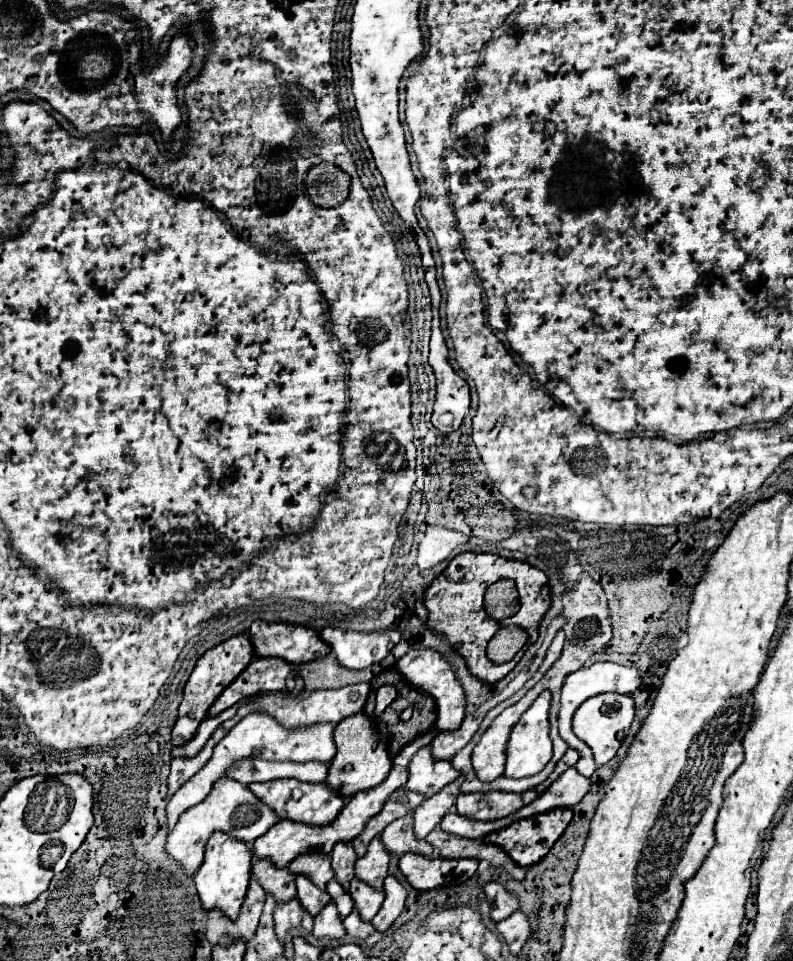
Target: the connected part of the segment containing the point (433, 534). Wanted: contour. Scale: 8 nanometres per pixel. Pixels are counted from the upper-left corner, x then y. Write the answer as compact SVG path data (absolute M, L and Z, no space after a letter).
M429 526L425 530L423 540L419 542L417 566L421 570L433 568L439 562L443 562L451 554L451 550L455 546L465 544L469 540L471 538L465 536L465 534L461 534L461 532L455 532L455 530L449 530L449 528L441 528L441 526Z

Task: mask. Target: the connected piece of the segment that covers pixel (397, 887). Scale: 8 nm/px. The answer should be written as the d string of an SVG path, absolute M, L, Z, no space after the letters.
M387 876L383 888L385 888L385 902L383 902L381 910L375 914L375 918L371 920L375 930L379 930L379 932L389 930L389 926L395 922L395 918L403 912L405 898L407 898L407 890L395 876Z

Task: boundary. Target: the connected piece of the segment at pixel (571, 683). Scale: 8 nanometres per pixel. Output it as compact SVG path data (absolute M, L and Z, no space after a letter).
M597 662L589 668L581 668L573 674L569 674L565 678L565 684L563 684L563 690L561 690L561 710L559 710L559 734L563 740L567 740L567 744L575 750L579 750L581 758L577 762L577 772L583 774L585 778L591 778L595 774L595 770L599 768L593 760L593 752L591 748L579 740L575 734L573 734L573 728L571 728L571 720L573 720L573 714L575 710L591 696L597 696L597 694L603 694L603 692L619 692L619 694L633 694L637 688L641 688L643 684L643 678L639 674L639 670L635 666L621 666L621 664L613 664L613 662Z

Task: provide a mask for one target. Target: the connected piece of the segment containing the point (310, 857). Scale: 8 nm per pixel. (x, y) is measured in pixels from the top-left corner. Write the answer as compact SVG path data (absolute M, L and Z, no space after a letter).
M307 852L289 864L293 872L305 872L319 888L325 888L327 882L335 876L331 868L331 856L319 856L319 852Z

